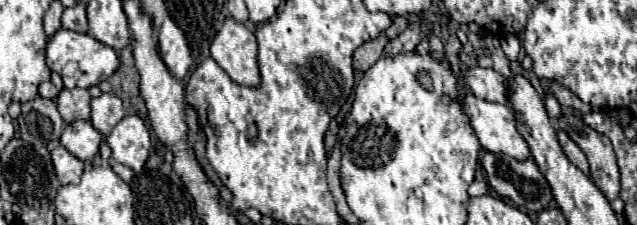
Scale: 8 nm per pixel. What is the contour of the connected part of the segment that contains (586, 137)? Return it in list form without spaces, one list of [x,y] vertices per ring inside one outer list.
[[[561,108],[561,118],[557,118],[559,130],[567,132],[571,140],[585,152],[591,166],[591,180],[611,202],[619,196],[619,168],[615,162],[615,152],[607,136],[595,132],[591,126],[583,124],[583,118],[573,108]]]

